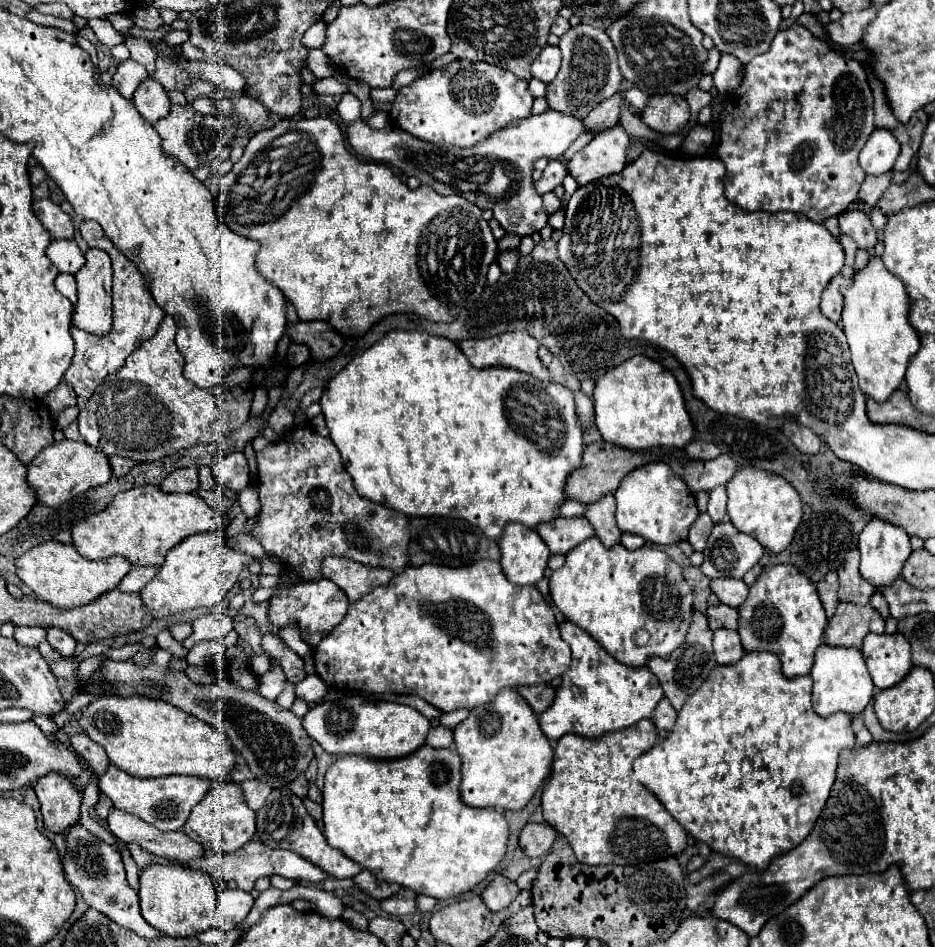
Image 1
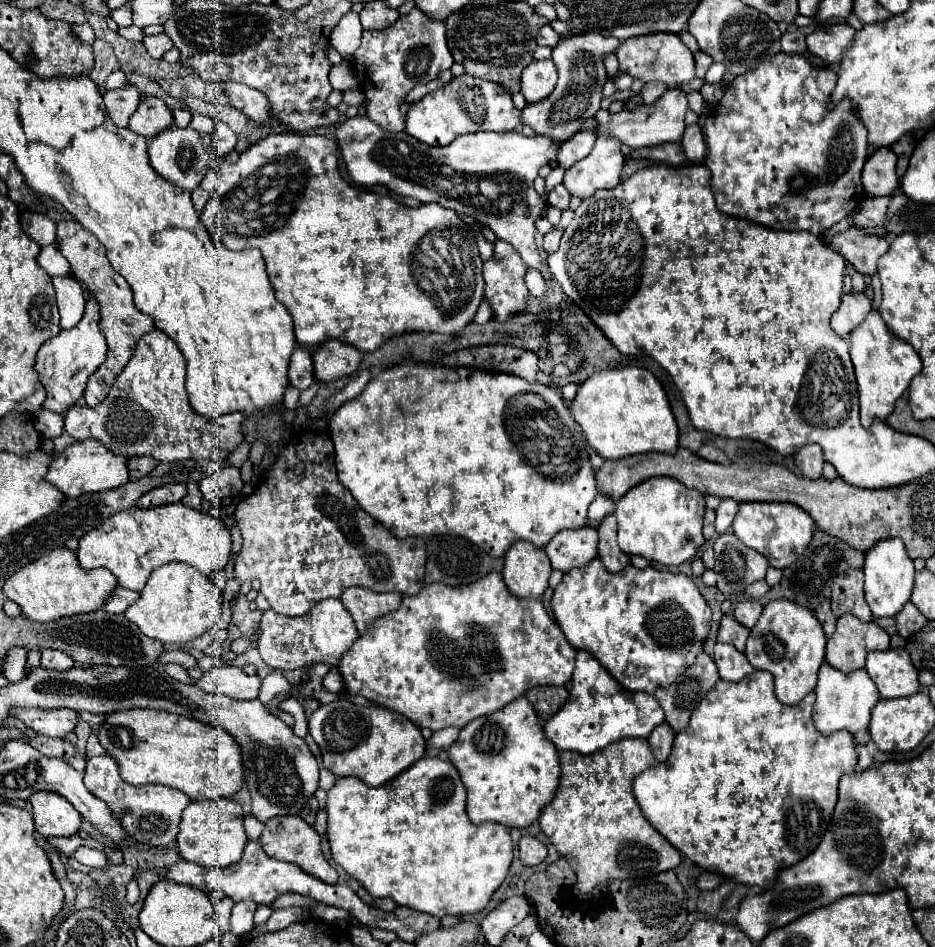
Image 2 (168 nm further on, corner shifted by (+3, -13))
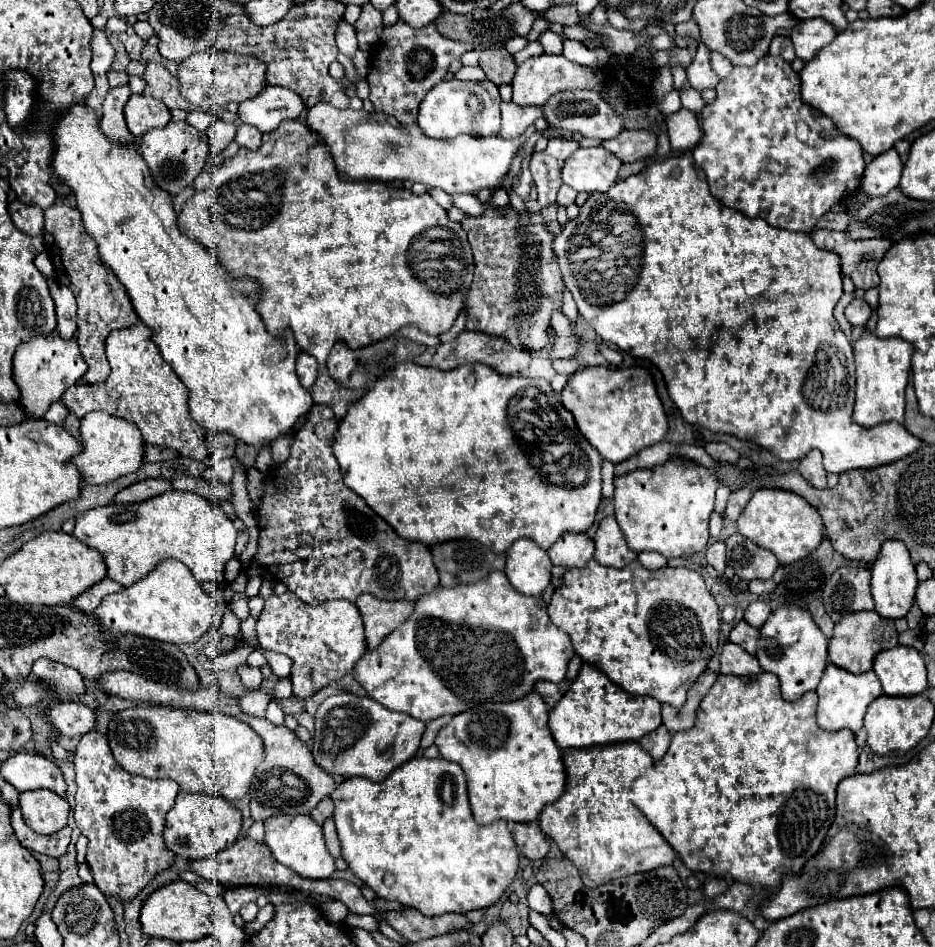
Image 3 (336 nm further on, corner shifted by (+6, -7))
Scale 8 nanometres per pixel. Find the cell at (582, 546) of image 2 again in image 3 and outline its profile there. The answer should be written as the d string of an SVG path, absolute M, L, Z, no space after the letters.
M564 533L548 551L552 565L584 567L594 553L594 541L584 533Z

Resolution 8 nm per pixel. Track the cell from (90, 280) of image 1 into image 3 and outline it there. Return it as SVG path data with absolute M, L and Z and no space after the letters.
M52 331L50 335L34 337L32 341L18 345L14 353L12 375L14 375L14 381L18 383L20 407L24 409L26 417L34 417L34 419L44 417L50 403L58 401L68 387L76 385L80 377L86 373L86 369L88 365L80 355L78 343L74 339L64 341L56 331Z

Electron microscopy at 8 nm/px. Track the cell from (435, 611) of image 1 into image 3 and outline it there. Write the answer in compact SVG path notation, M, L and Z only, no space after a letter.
M494 571L490 573L488 579L484 581L478 581L474 585L458 585L458 587L452 587L452 589L444 589L444 587L438 587L434 593L426 593L424 597L420 597L416 601L416 609L412 613L412 617L394 633L390 633L386 637L386 641L380 643L380 647L376 651L366 651L366 655L358 661L358 665L354 667L354 673L356 673L356 679L358 683L366 689L366 693L382 703L384 707L388 709L394 709L394 711L402 711L402 713L408 713L424 723L440 717L440 715L456 715L456 713L462 713L466 709L472 709L476 705L482 705L482 703L498 703L498 701L516 701L516 699L522 699L524 695L528 695L532 689L534 689L534 683L536 681L552 681L552 683L560 683L564 677L566 677L566 667L568 667L568 661L572 659L574 655L574 647L572 647L572 641L570 637L558 629L550 617L548 617L548 611L546 611L546 603L540 599L540 597L526 597L522 593L518 593L504 571Z

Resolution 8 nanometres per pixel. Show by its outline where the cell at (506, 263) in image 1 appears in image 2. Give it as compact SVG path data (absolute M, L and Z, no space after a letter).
M495 241L493 247L493 257L483 263L485 297L491 303L497 319L509 319L513 313L525 311L529 291L523 275L527 265L509 243Z

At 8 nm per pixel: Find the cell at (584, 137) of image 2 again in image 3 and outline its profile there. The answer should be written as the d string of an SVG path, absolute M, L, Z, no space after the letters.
M550 139L548 147L540 153L534 153L530 159L530 171L538 187L538 203L546 207L556 201L556 193L562 185L560 169L564 161L578 149L578 143L572 139Z

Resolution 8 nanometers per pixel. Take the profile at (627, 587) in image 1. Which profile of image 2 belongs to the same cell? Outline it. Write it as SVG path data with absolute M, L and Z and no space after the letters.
M599 557L585 567L575 567L563 575L553 591L551 609L561 631L575 649L589 651L625 689L645 693L653 693L657 685L669 687L689 665L695 663L697 653L703 651L711 621L711 609L689 577L655 567L637 569L633 565L627 565L619 573L609 573Z

